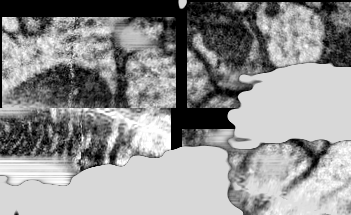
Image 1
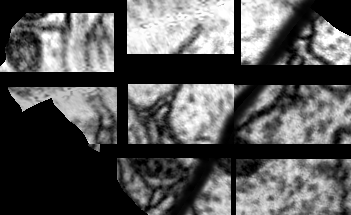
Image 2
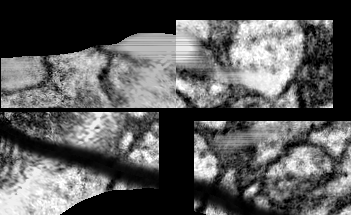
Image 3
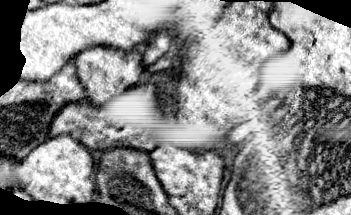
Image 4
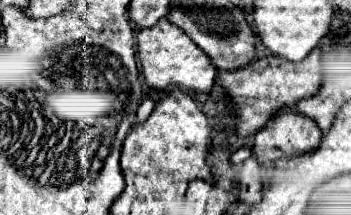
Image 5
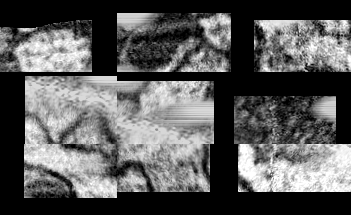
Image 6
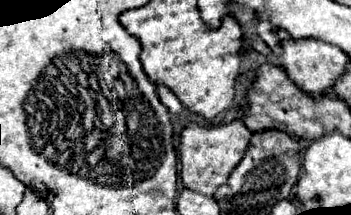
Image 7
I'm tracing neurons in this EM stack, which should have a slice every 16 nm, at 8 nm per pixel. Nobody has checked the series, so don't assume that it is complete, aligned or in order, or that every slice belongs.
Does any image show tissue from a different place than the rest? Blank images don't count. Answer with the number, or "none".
2

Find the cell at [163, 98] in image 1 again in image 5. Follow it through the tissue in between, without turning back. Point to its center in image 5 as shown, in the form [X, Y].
[167, 56]

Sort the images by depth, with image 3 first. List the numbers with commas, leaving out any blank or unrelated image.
3, 5, 6, 4, 7, 1

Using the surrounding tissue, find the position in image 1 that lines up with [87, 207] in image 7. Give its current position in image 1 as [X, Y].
[25, 52]

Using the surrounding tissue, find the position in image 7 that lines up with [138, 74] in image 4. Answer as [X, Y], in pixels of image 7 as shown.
[280, 57]

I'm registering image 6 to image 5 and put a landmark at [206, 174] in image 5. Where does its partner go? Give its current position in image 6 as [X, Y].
[122, 157]

